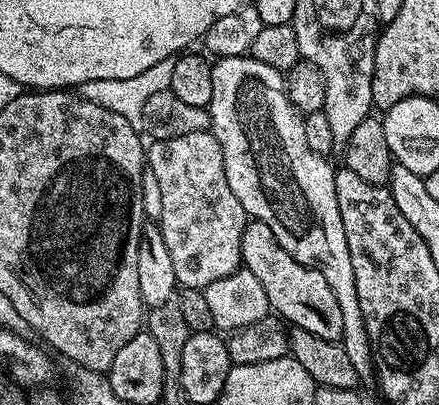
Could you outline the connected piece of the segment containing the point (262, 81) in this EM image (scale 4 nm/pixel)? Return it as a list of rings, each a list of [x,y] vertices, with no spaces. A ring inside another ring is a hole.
[[[243,56],[240,58],[220,58],[212,66],[212,100],[210,130],[224,152],[224,172],[228,176],[228,188],[240,200],[247,215],[255,222],[268,224],[272,236],[300,264],[311,266],[324,280],[340,304],[340,317],[344,320],[342,347],[348,352],[352,368],[356,368],[359,383],[364,387],[375,385],[374,353],[370,351],[366,321],[360,312],[360,300],[356,296],[356,276],[352,272],[352,256],[348,252],[348,240],[344,237],[344,220],[340,220],[340,204],[336,204],[336,173],[326,163],[323,155],[317,154],[308,146],[304,136],[303,115],[292,104],[286,91],[283,71],[268,68],[260,60]]]

